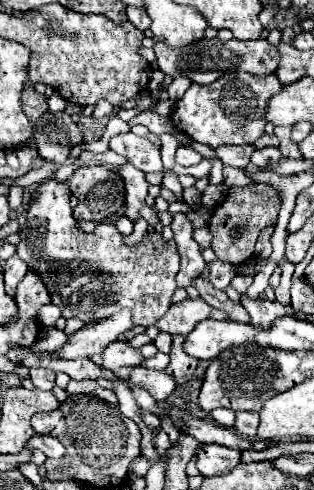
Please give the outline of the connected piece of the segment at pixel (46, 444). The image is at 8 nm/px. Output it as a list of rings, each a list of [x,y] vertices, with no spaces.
[[[39,434],[31,438],[25,448],[41,450],[47,458],[61,458],[66,452],[66,448],[56,438]]]

